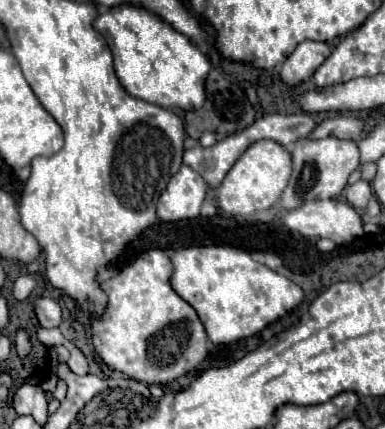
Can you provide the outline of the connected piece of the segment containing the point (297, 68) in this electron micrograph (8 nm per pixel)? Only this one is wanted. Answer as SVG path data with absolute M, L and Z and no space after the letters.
M309 39L299 43L295 51L281 65L281 71L279 71L281 79L291 87L311 79L311 75L327 59L327 55L331 55L329 43L309 41Z

